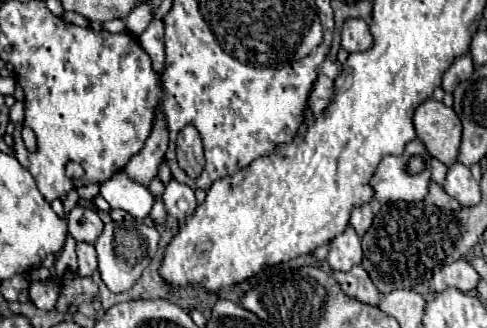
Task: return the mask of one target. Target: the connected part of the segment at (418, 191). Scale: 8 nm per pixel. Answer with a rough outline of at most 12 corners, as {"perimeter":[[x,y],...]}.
{"perimeter":[[388,156],[370,182],[380,204],[422,202],[430,176],[408,174],[406,156]]}

